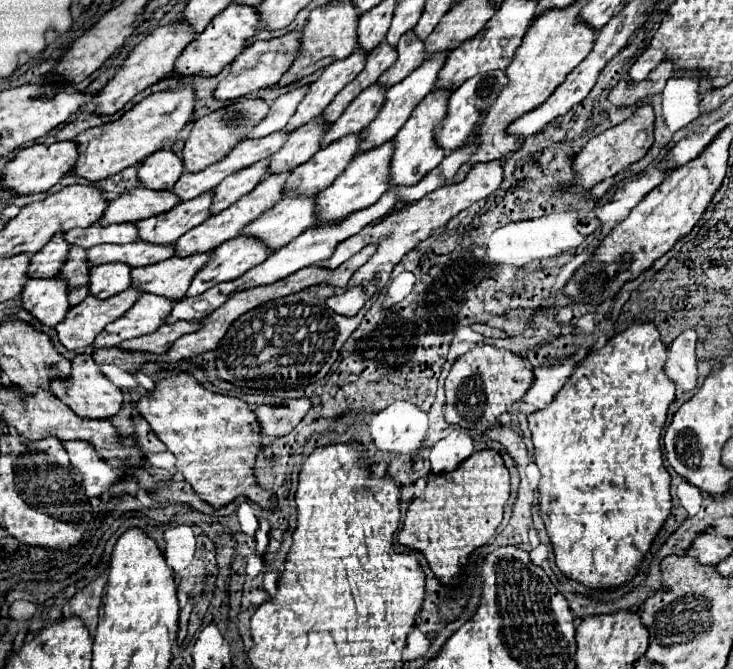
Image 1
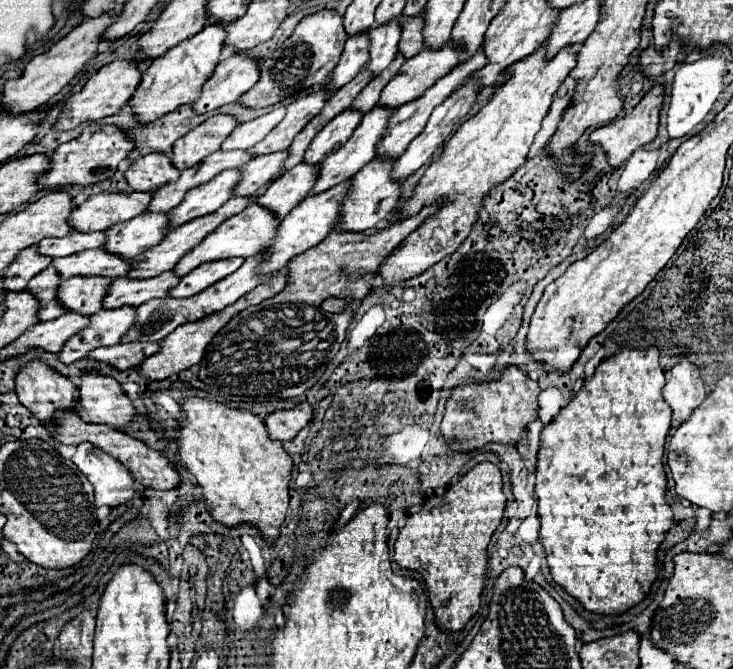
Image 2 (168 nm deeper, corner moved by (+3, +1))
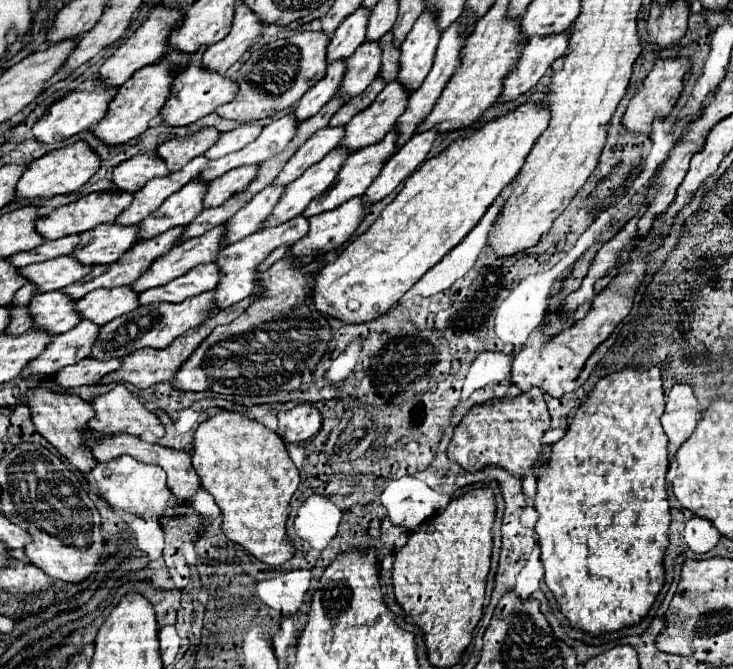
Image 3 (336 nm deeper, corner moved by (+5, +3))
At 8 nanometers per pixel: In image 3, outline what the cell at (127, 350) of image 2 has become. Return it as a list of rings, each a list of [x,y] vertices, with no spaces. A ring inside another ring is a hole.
[[[86,357],[74,365],[68,365],[66,369],[58,371],[54,379],[64,387],[78,387],[78,385],[90,385],[98,383],[102,377],[106,377],[110,371],[120,367],[120,359],[110,361],[98,361],[94,357]]]

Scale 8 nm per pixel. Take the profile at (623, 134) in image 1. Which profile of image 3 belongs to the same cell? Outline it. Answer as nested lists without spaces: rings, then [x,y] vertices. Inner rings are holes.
[[[664,59],[664,61],[656,61],[654,69],[648,73],[648,77],[642,81],[640,91],[634,95],[634,99],[630,99],[630,105],[622,117],[622,127],[626,131],[632,133],[642,133],[648,135],[652,121],[656,119],[656,115],[666,117],[672,107],[676,105],[676,99],[682,93],[682,77],[690,71],[690,63],[686,59]]]

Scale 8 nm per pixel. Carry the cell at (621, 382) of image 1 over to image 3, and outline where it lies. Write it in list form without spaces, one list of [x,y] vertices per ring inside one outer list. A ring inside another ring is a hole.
[[[654,365],[650,369],[642,367],[624,367],[622,371],[614,371],[606,377],[602,377],[586,401],[578,407],[578,411],[572,417],[572,423],[568,425],[564,437],[552,445],[550,457],[538,467],[538,491],[534,499],[534,507],[538,511],[538,523],[536,523],[536,535],[542,551],[542,563],[546,569],[544,581],[554,593],[562,613],[568,617],[572,627],[584,629],[592,635],[618,631],[622,627],[640,623],[640,619],[648,613],[652,607],[658,591],[664,585],[664,551],[668,547],[668,525],[670,525],[670,505],[666,495],[666,469],[668,469],[668,453],[666,453],[666,435],[660,425],[660,417],[664,413],[664,389],[660,379],[660,369]]]

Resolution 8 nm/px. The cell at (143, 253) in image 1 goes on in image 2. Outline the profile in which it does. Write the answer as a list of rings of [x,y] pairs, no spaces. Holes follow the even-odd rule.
[[[104,249],[80,251],[80,255],[68,255],[64,259],[52,259],[56,273],[62,279],[78,275],[102,275],[102,277],[124,277],[128,273],[128,261],[108,255]]]

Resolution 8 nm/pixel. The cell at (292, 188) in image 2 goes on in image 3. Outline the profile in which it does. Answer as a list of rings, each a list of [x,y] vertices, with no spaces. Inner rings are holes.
[[[268,185],[266,189],[256,193],[252,197],[252,201],[246,207],[242,207],[228,221],[226,241],[228,243],[236,243],[236,241],[256,233],[258,229],[262,229],[262,225],[268,221],[270,213],[274,211],[274,205],[280,201],[284,189],[286,189],[284,185]]]

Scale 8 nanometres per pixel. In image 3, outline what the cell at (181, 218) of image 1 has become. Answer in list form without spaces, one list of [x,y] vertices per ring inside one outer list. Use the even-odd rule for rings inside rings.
[[[102,223],[80,235],[82,241],[72,255],[86,265],[110,265],[110,261],[116,261],[126,249],[132,249],[134,243],[138,243],[138,229],[138,225],[126,227],[118,223]]]

